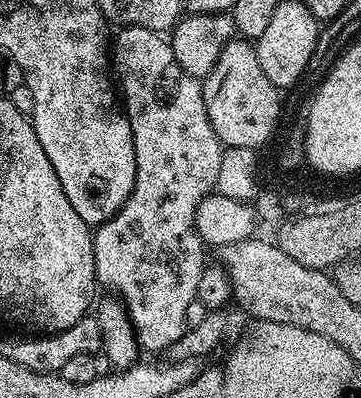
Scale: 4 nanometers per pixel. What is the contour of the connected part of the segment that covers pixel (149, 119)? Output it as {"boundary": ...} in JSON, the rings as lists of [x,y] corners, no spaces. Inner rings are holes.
{"boundary":[[[126,26],[119,32],[121,34],[117,38],[115,35],[110,50],[110,62],[122,91],[122,106],[134,136],[136,183],[123,208],[109,222],[95,227],[92,247],[96,280],[101,287],[109,286],[113,290],[109,291],[123,302],[136,329],[141,351],[164,352],[183,337],[189,327],[186,308],[196,301],[198,280],[206,265],[206,243],[197,234],[194,221],[196,207],[203,198],[213,193],[226,150],[210,124],[201,83],[191,78],[180,67],[178,60],[174,60],[171,41],[155,30],[141,26]]]}

